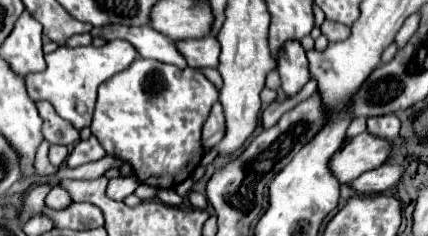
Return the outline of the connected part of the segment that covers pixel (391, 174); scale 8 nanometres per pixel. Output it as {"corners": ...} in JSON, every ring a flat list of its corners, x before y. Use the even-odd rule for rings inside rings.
{"corners":[[382,164,374,170,364,172,356,180,352,180,348,186,356,194,380,194,380,192,396,186,396,182,402,178,402,172,404,170,398,164]]}

